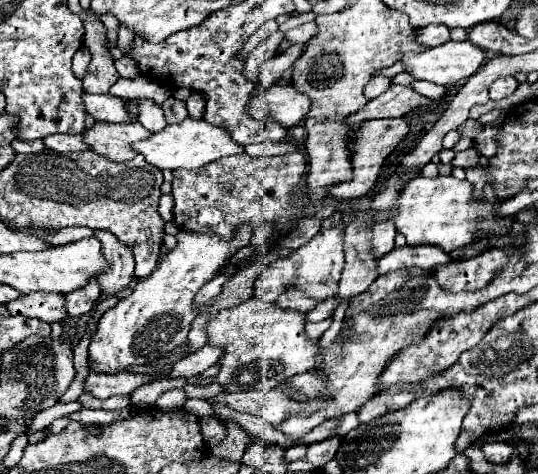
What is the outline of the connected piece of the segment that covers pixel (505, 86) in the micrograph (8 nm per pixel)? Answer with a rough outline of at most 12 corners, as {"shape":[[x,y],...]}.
{"shape":[[501,77],[489,87],[489,97],[499,101],[517,89],[515,77]]}

